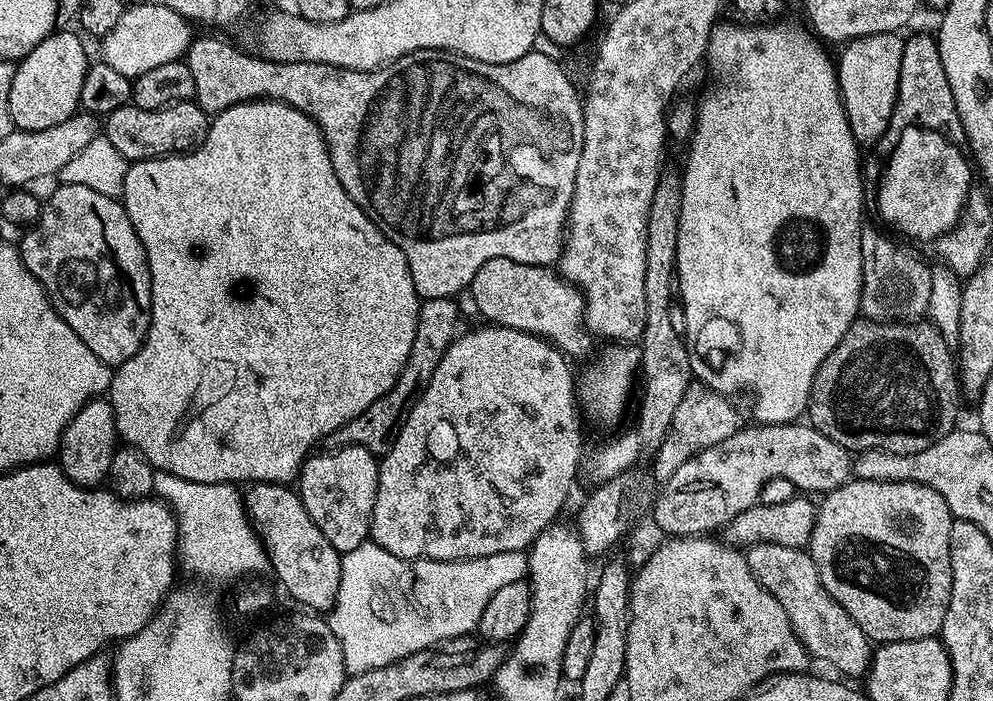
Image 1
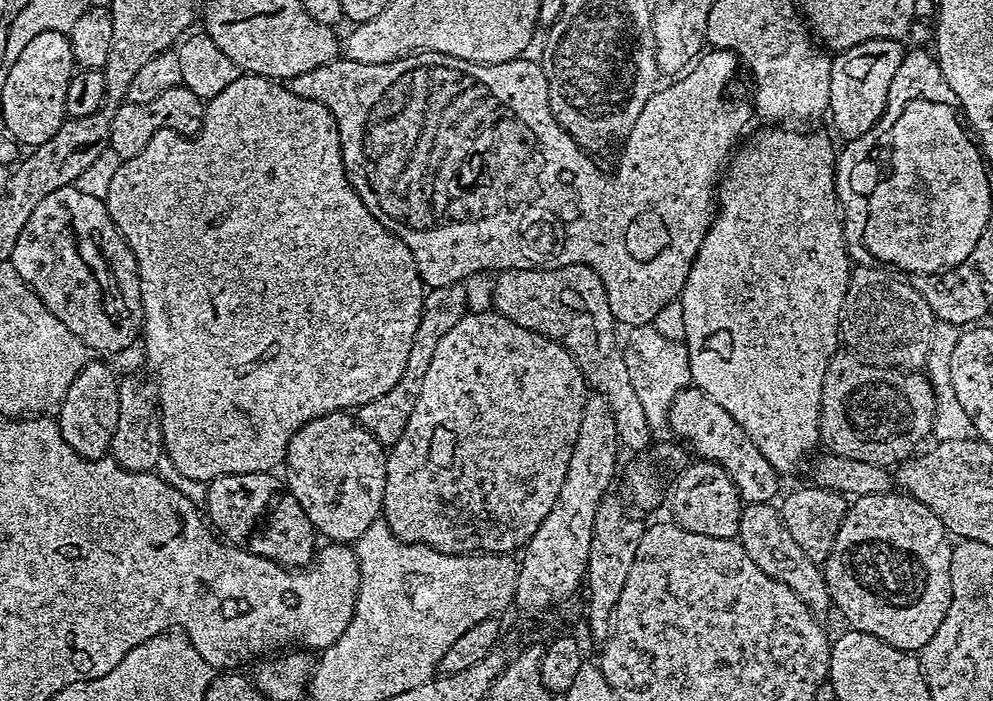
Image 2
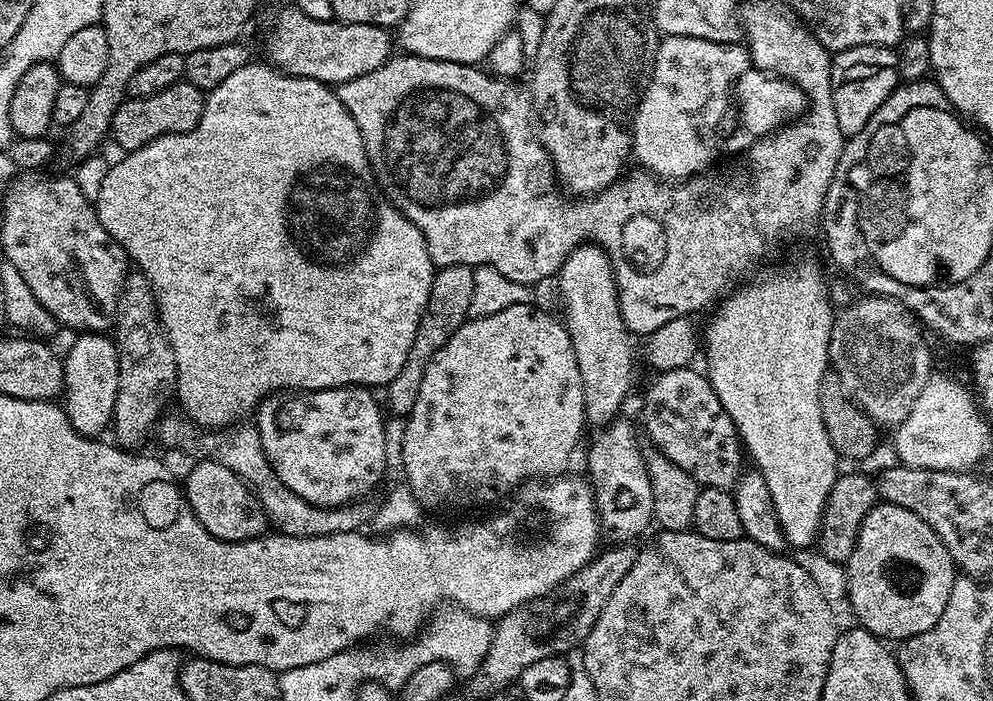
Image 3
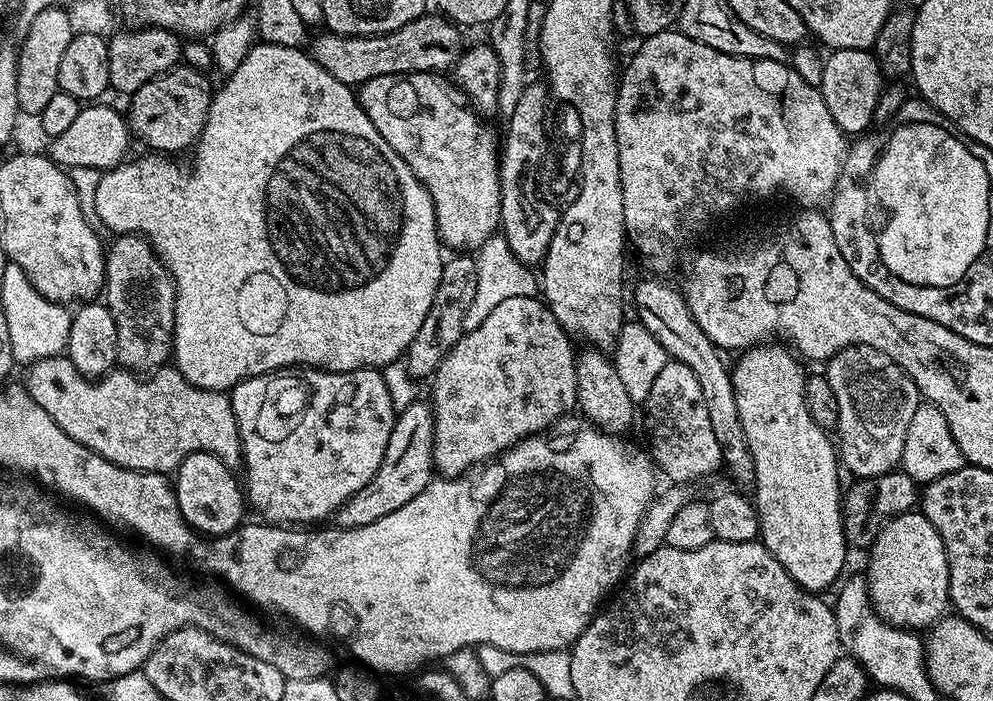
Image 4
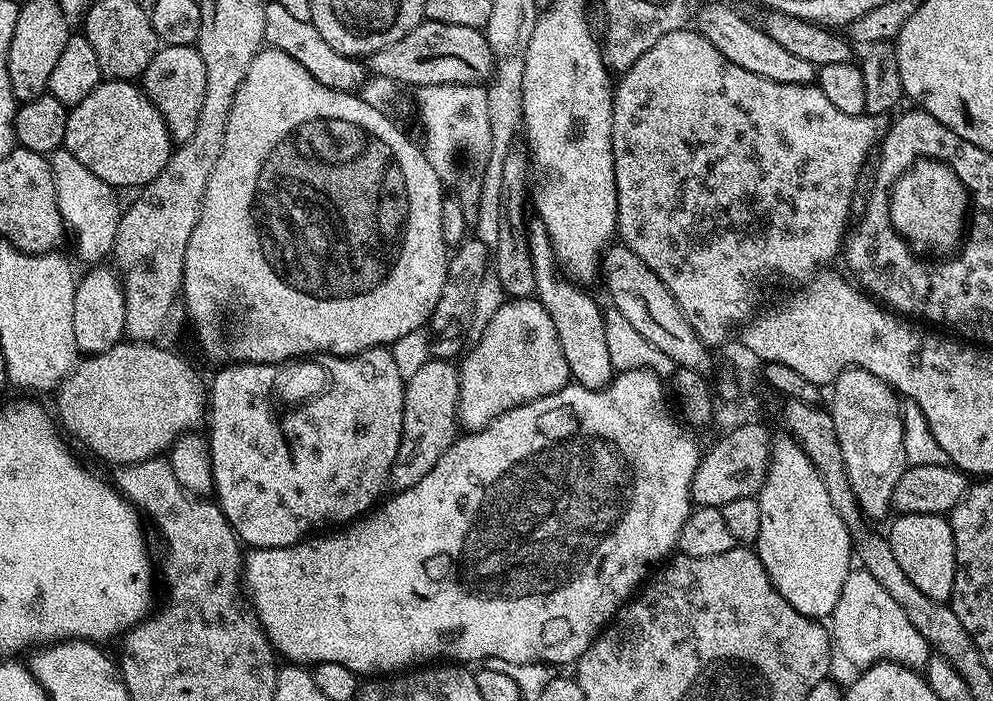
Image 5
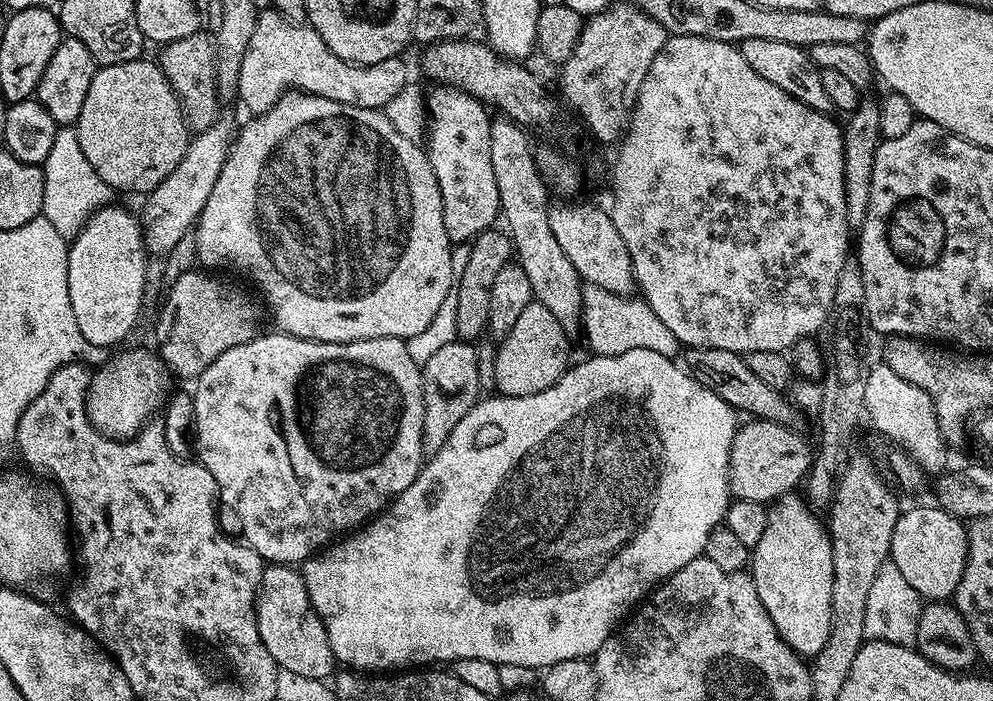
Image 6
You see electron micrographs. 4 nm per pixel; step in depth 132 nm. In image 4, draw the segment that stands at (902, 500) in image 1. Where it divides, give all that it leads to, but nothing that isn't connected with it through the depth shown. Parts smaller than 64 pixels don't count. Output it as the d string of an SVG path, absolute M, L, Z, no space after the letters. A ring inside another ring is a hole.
M903 512L884 523L867 556L868 593L886 622L909 630L928 630L949 611L946 550L938 530L923 512Z

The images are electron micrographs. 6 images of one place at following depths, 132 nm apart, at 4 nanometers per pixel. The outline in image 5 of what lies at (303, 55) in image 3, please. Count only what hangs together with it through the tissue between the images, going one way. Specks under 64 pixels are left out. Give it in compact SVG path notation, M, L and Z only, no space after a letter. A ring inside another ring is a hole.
M425 19L406 38L366 58L369 73L393 85L416 84L417 89L439 84L487 85L493 78L493 58L485 33L479 28L454 26Z

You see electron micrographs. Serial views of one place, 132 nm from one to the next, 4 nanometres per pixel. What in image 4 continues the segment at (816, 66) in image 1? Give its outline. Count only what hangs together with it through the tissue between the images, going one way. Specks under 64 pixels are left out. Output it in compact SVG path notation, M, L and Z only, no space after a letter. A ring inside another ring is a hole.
M765 342L756 345L755 348L741 351L739 356L740 361L737 362L736 368L734 364L734 367L731 369L732 385L734 386L734 398L738 402L738 418L742 418L742 430L746 430L746 442L750 446L750 454L754 458L754 466L756 467L756 482L754 485L756 496L754 495L754 503L756 505L756 513L760 519L759 539L770 550L770 554L774 558L778 558L778 562L790 574L790 578L794 578L794 582L801 584L808 592L823 593L823 588L830 587L832 583L835 585L841 579L840 571L844 568L844 559L850 555L848 542L844 539L842 484L840 488L841 469L838 467L837 449L834 447L833 441L832 444L828 441L829 433L825 429L820 428L818 422L814 422L814 418L806 406L806 371L804 372L803 368L805 365L801 363L797 353L791 347L785 346L780 342Z

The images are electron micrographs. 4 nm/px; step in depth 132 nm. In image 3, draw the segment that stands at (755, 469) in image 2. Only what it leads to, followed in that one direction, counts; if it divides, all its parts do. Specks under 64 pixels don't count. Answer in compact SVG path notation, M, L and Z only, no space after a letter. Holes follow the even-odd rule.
M692 366L672 369L656 376L657 380L649 386L644 396L644 432L652 439L649 440L651 447L670 458L674 466L686 470L686 474L690 474L690 478L694 478L697 484L706 488L732 490L742 475L744 460L746 464L740 434L730 414L724 412L722 402L718 394L714 394L714 386L708 381L707 375L703 371L695 372L694 369Z

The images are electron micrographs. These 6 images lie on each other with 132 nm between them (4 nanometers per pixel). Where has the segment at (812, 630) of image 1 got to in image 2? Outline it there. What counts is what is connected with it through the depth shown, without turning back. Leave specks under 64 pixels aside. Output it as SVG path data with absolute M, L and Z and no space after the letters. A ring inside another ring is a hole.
M775 503L744 504L740 510L738 539L746 554L750 554L754 566L758 566L762 574L770 574L778 582L790 586L790 590L794 590L794 594L798 594L798 598L806 602L811 612L823 614L827 608L833 607L821 565L810 562L802 546L798 546L794 538L790 538L790 530L786 530L786 522L782 522L779 507Z

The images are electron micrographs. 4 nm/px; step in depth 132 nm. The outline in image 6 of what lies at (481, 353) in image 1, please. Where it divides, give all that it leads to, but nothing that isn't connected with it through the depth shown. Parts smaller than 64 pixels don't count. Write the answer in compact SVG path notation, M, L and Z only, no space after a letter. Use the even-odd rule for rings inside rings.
M535 302L526 306L518 322L514 322L510 334L504 336L495 349L496 365L493 370L496 392L502 396L529 396L554 386L570 367L568 344L570 337L546 306Z

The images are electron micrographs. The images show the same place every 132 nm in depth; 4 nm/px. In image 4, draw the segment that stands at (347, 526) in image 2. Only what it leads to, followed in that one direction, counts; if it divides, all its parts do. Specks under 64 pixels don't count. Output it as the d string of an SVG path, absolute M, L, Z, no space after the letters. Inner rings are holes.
M310 368L310 380L314 384L314 398L290 420L290 422L296 422L290 432L284 436L284 440L278 440L282 450L276 450L272 456L266 454L266 444L262 438L258 438L256 430L254 430L254 424L256 424L256 418L258 418L258 410L260 410L260 404L262 404L262 376L255 376L249 380L243 380L240 384L236 384L230 389L230 395L232 397L232 409L234 410L234 418L238 422L238 434L240 435L240 441L242 442L242 450L244 451L244 462L242 465L242 484L246 489L246 500L249 505L252 504L261 512L263 519L269 524L277 526L312 526L317 522L324 522L327 518L335 517L336 512L341 506L347 502L354 494L358 494L358 490L362 490L362 486L366 486L366 482L370 482L370 478L374 478L374 474L378 474L378 466L382 466L382 458L386 454L386 442L390 442L390 430L394 426L398 411L395 406L392 405L390 398L390 391L387 390L386 382L383 381L383 374L379 368L359 368L358 370L350 370L349 372L321 372L312 378L312 368Z

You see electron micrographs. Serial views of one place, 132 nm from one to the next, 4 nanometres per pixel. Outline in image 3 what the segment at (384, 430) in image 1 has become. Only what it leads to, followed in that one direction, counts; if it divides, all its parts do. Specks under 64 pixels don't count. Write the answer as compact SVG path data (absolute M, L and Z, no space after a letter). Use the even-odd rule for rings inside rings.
M463 264L462 266L446 266L433 275L430 298L426 302L426 310L418 322L418 330L414 334L414 346L410 346L406 366L402 366L402 370L398 370L398 378L394 378L386 386L386 393L388 392L386 408L391 415L407 417L414 406L414 402L418 402L418 390L422 387L422 374L426 374L426 366L430 366L430 358L434 358L434 354L438 354L438 350L442 350L442 346L446 346L446 342L450 342L450 334L454 334L454 330L461 328L464 321L469 319L470 298L474 289L474 274L472 271L473 269L469 268L468 265Z

